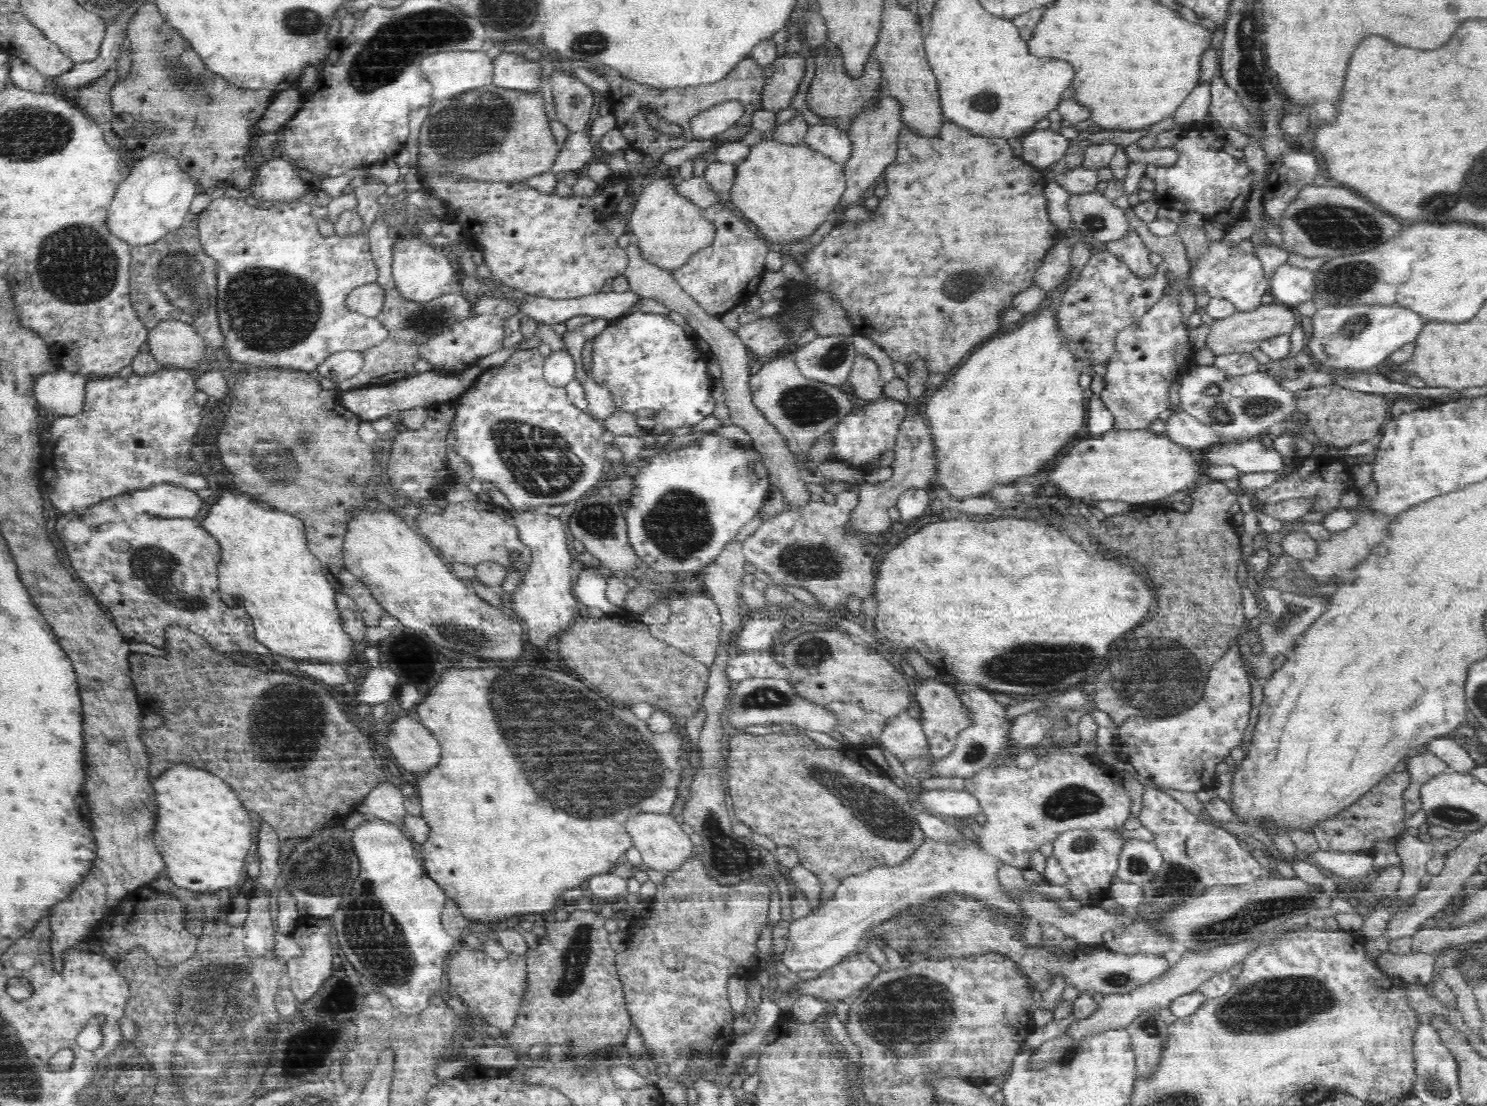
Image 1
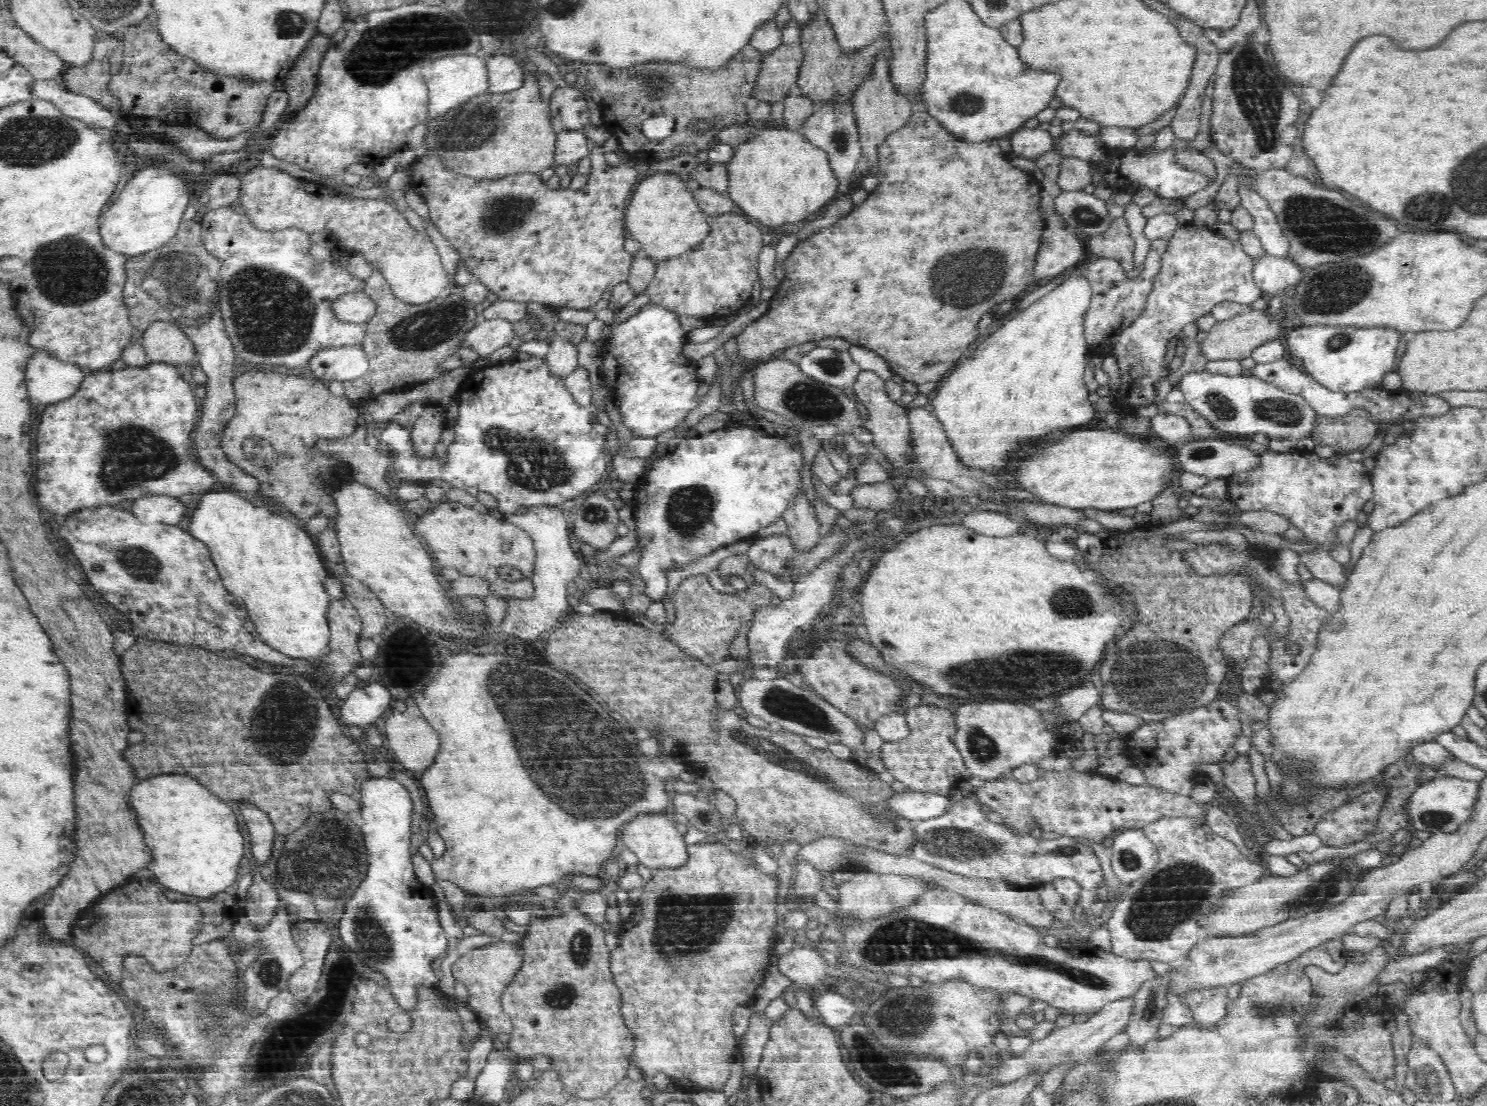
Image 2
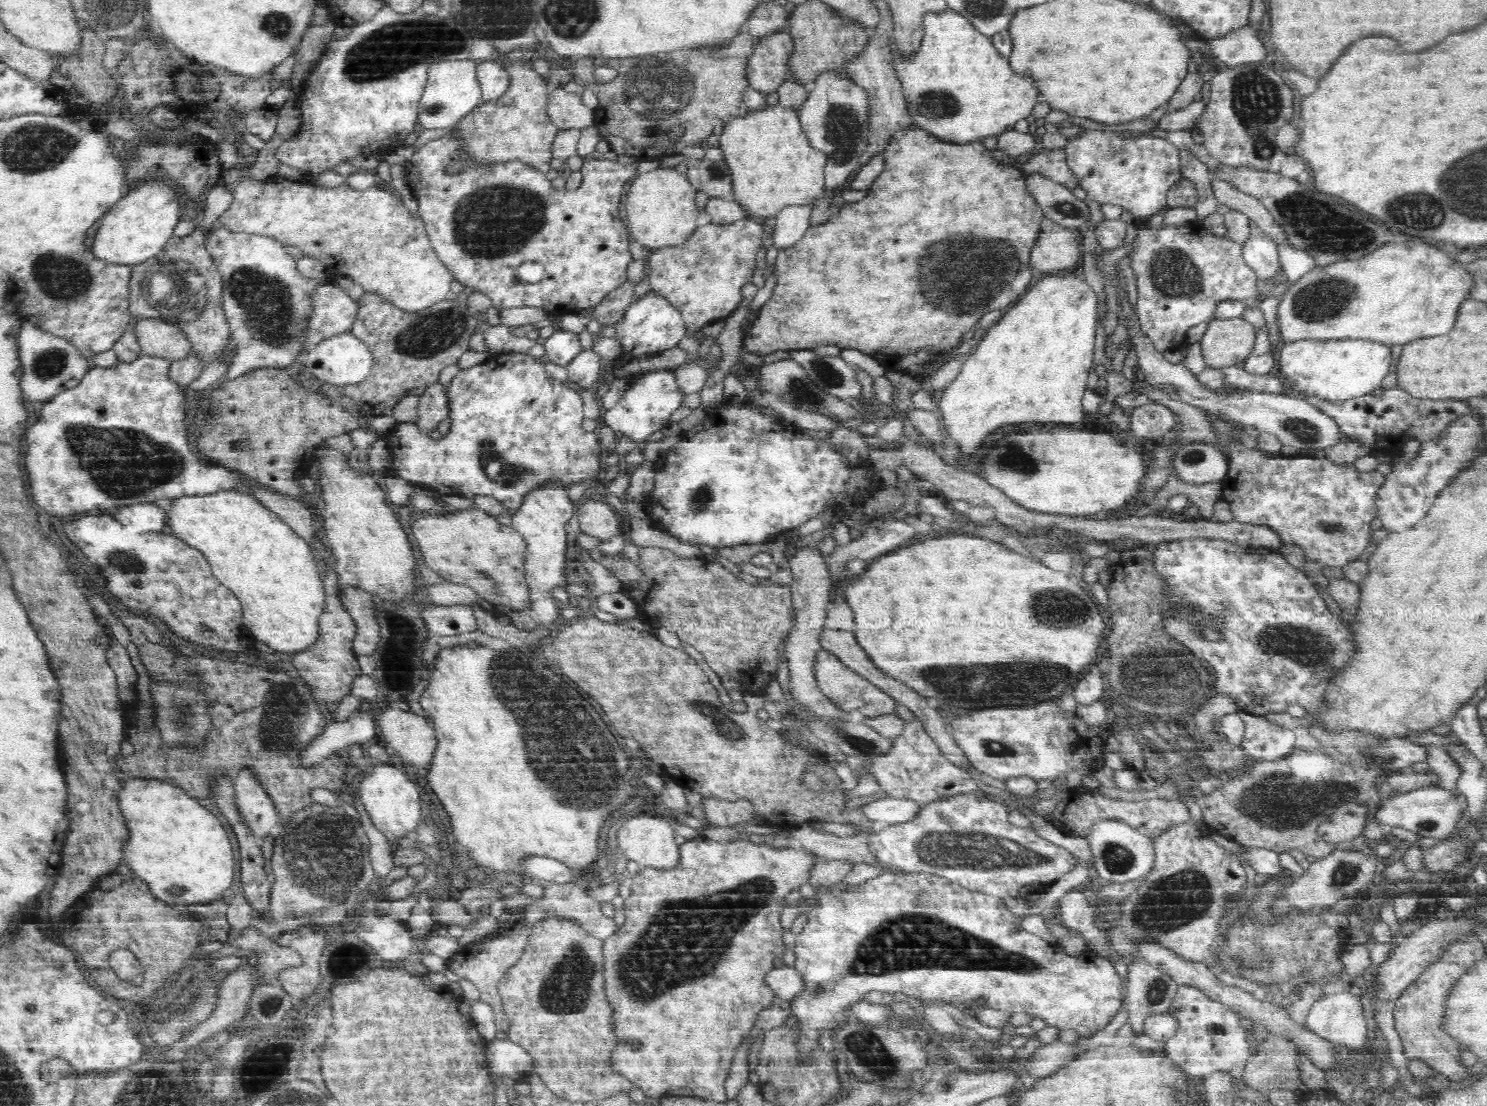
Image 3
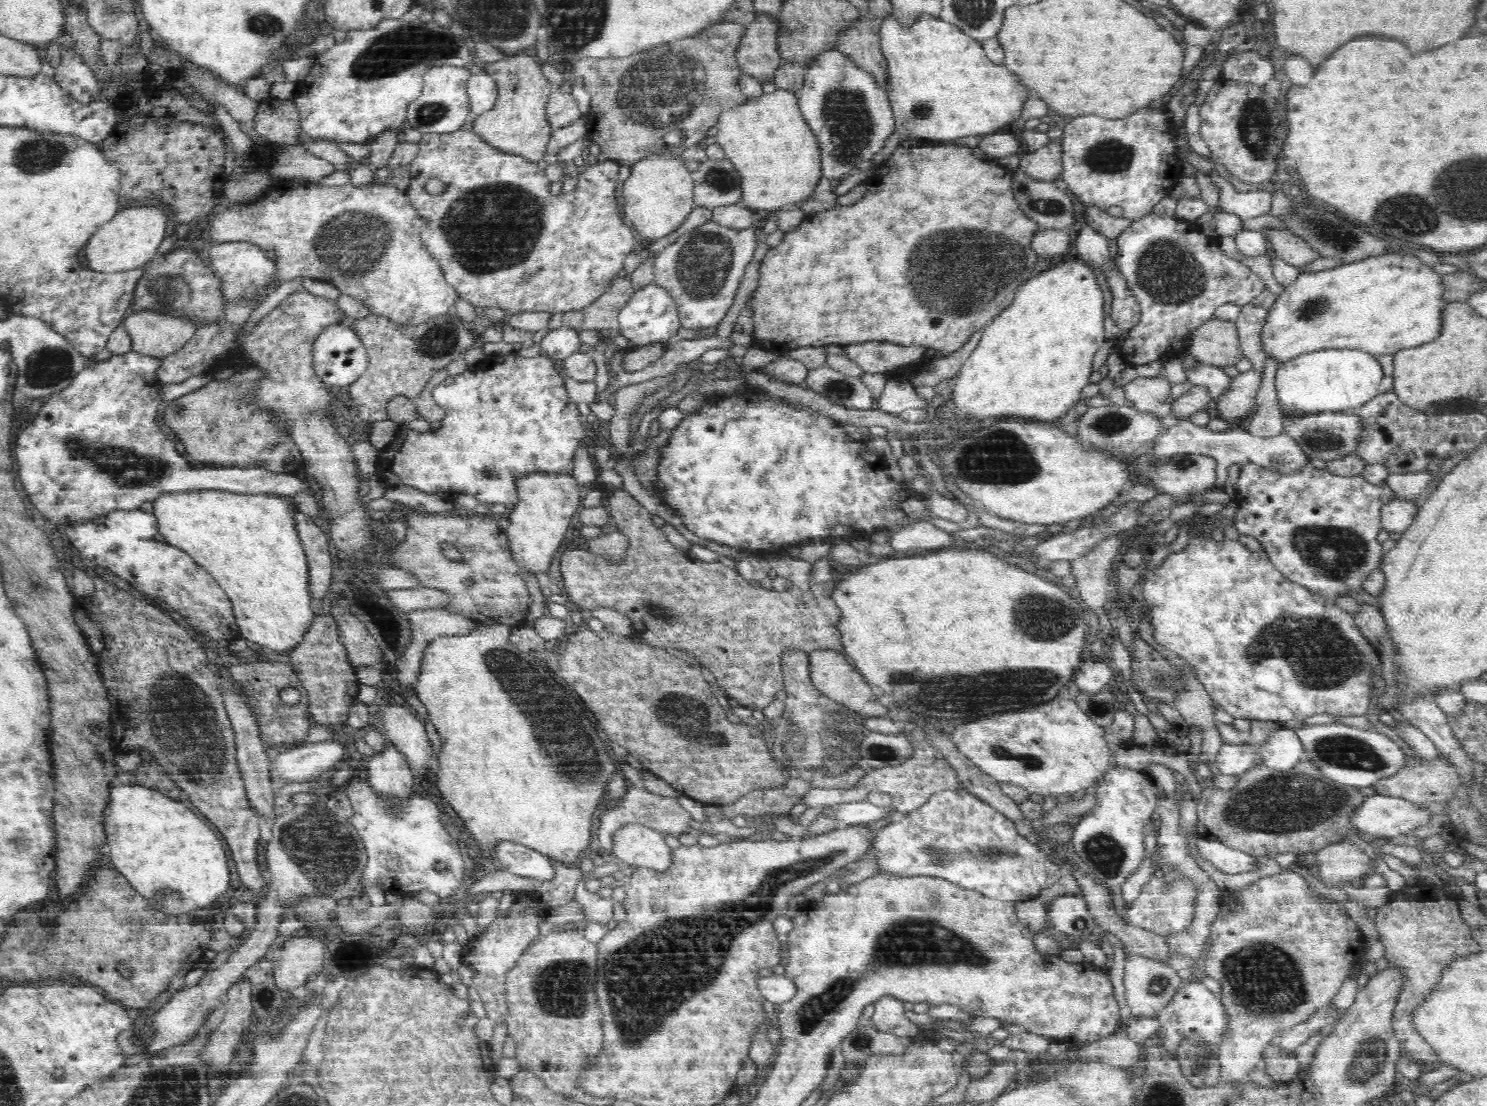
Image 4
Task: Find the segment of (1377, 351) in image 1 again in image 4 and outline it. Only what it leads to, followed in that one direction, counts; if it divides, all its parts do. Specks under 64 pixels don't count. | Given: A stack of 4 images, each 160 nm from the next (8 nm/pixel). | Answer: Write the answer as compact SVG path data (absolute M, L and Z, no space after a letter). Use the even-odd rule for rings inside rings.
M1324 348L1282 362L1276 371L1275 387L1283 414L1302 416L1314 412L1354 411L1376 398L1382 377L1377 356L1360 352L1358 348Z

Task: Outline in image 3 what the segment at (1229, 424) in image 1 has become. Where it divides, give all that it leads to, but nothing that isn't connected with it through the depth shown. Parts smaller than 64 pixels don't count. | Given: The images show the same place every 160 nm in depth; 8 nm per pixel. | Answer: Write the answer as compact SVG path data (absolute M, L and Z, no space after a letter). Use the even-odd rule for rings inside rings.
M1128 296L1119 306L1122 307L1120 320L1126 327L1131 344L1135 348L1139 358L1139 367L1144 373L1145 380L1152 385L1172 385L1182 402L1201 408L1206 414L1211 414L1213 419L1230 422L1238 429L1239 424L1254 426L1258 432L1269 432L1278 437L1283 445L1291 446L1302 454L1313 454L1316 450L1324 450L1328 446L1338 444L1338 440L1344 435L1334 418L1324 414L1320 409L1312 406L1308 401L1300 397L1291 397L1271 392L1252 392L1251 390L1231 390L1231 388L1216 388L1209 390L1197 379L1181 362L1172 364L1168 362L1163 353L1158 352L1150 339L1141 334L1141 325L1137 309L1132 307Z

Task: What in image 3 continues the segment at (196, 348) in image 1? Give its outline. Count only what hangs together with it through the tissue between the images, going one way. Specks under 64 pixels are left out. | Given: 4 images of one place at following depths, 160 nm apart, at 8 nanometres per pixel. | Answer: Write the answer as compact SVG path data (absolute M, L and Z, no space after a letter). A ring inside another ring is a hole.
M140 319L134 326L141 354L179 361L192 353L192 343L184 332L160 319Z

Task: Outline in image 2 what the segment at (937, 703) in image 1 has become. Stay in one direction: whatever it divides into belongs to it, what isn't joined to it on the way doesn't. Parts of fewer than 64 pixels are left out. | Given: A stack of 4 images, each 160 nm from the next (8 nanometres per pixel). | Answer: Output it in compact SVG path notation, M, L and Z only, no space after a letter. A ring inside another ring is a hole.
M939 695L941 705L925 704L922 702L914 708L905 708L904 713L908 727L910 727L910 738L902 740L898 743L884 743L881 746L881 760L885 763L887 770L895 777L896 781L903 782L909 786L912 791L936 792L944 796L952 796L954 803L963 801L965 798L971 797L972 788L966 785L966 772L964 772L964 763L962 763L962 755L957 745L954 745L954 739L958 734L958 721L956 721L955 704L944 696Z

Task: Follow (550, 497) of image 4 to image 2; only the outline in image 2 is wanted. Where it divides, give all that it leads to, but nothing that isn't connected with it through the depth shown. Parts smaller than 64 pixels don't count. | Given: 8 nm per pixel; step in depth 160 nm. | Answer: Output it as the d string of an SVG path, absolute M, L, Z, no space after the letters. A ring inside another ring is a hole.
M528 507L516 512L507 519L522 527L532 539L536 553L535 569L533 572L534 590L532 596L526 598L511 597L506 616L500 624L501 630L513 634L523 640L532 642L538 640L542 632L556 629L570 614L571 603L567 599L574 577L578 576L582 566L581 555L574 552L568 539L570 521L562 515L558 507Z

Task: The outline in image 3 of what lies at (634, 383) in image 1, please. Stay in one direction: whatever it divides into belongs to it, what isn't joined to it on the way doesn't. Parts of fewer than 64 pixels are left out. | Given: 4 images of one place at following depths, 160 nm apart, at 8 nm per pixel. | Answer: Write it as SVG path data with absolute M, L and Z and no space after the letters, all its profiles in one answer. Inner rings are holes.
M650 291L642 298L632 301L625 311L622 319L615 325L618 341L624 348L624 358L640 358L644 354L662 352L681 345L686 326L681 313L668 300ZM668 370L648 372L642 378L646 378L646 380L642 380L642 384L638 382L638 384L630 386L630 390L621 396L613 408L605 412L603 418L606 426L610 426L619 435L626 434L628 438L639 442L641 445L642 438L650 437L652 432L662 429L662 424L670 422L672 410L678 410L680 402L682 402L682 394L676 386L672 372L668 372Z

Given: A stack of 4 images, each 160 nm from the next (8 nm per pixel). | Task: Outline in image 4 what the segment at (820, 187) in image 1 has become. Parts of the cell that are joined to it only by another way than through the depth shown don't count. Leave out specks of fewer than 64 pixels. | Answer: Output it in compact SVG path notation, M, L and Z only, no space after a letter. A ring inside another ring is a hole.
M776 89L772 93L762 93L759 97L748 98L747 101L743 102L739 107L722 112L716 124L718 128L718 132L715 136L716 142L724 149L727 159L733 164L736 171L738 171L738 175L741 177L741 192L743 193L741 205L753 210L758 215L764 212L779 211L788 205L800 205L802 202L808 200L812 194L814 194L814 190L816 190L816 186L818 186L818 181L823 178L818 139L811 131L806 119L803 117L803 114L799 109L797 97L798 92L788 90Z

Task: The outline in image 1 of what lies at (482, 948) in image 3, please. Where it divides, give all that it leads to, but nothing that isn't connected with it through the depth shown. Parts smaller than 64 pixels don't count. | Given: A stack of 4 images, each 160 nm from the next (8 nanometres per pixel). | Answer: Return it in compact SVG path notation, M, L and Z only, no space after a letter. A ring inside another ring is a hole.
M464 949L453 954L447 971L449 984L466 1007L482 1014L482 1020L486 1020L490 1026L501 1031L511 1030L516 1024L518 1011L528 988L525 957L510 954L505 959L495 960L484 951Z

